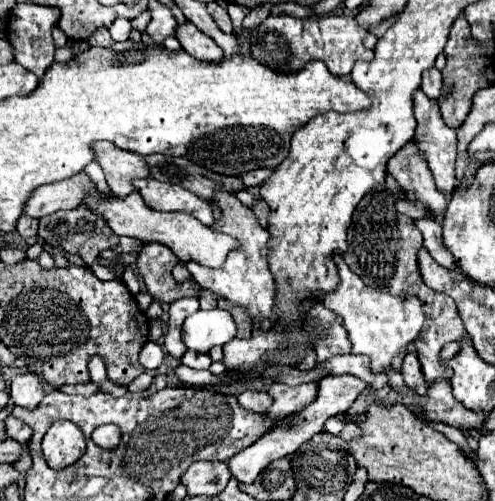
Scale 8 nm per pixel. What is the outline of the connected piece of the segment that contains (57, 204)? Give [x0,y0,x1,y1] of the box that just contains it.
[23,172,93,220]

